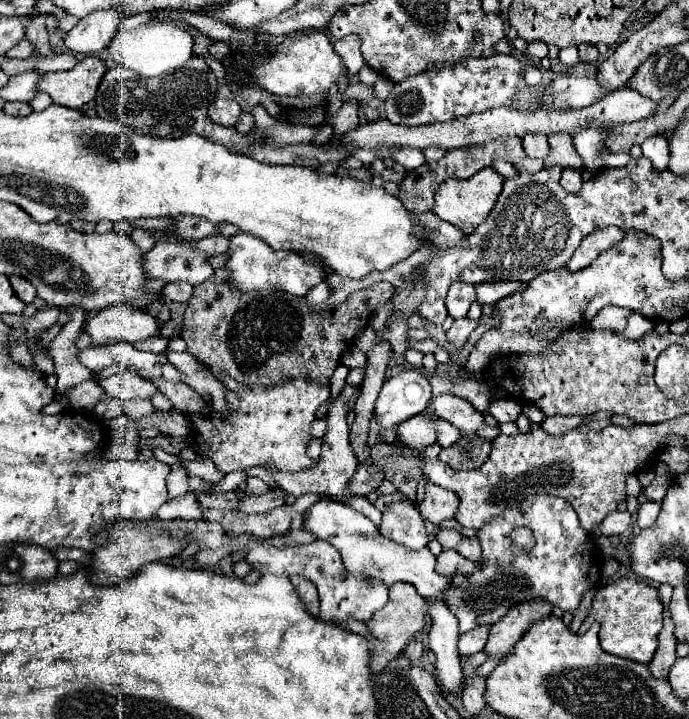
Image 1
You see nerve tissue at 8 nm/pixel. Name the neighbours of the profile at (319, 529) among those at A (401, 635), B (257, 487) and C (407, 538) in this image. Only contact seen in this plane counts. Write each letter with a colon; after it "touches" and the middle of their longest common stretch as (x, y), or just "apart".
A: touches (414, 588)
B: apart
C: touches (398, 543)

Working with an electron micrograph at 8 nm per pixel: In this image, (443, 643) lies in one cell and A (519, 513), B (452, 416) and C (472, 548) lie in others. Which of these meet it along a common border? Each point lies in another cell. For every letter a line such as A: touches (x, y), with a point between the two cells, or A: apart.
A: touches (453, 614)
B: apart
C: apart

